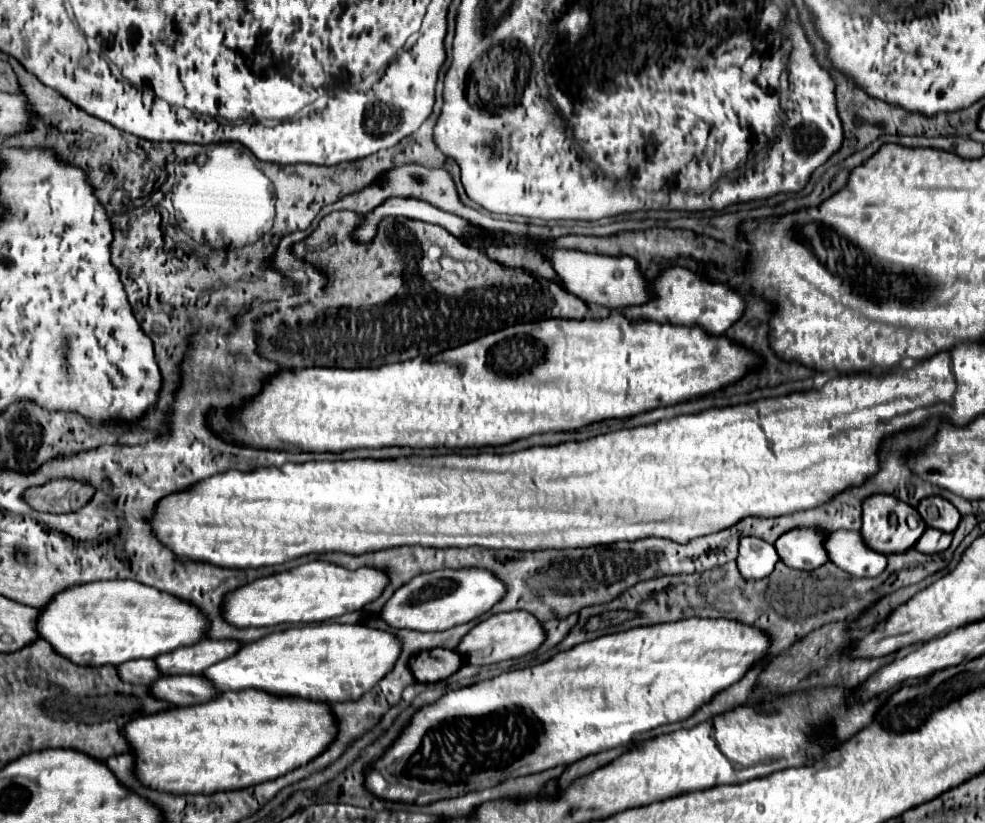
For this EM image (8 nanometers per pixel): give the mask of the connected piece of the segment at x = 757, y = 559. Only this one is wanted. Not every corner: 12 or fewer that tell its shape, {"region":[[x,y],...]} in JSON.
{"region":[[745,537],[737,565],[745,579],[767,577],[779,555],[763,539]]}

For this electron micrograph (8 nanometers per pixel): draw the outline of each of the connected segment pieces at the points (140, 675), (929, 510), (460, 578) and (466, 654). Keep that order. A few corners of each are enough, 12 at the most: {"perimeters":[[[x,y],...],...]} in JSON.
{"perimeters":[[[127,661],[117,669],[125,683],[151,685],[161,673],[155,661]],[[943,497],[917,505],[927,527],[953,533],[959,511]],[[485,569],[421,573],[381,609],[391,629],[445,631],[505,589]],[[523,611],[495,613],[457,645],[467,665],[533,653],[543,627]]]}

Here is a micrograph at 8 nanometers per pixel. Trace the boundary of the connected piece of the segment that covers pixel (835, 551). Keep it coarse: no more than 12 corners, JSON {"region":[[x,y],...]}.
{"region":[[855,531],[831,533],[829,559],[853,577],[877,577],[887,557]]}

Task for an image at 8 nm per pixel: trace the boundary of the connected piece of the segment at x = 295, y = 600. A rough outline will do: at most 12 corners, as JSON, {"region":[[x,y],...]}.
{"region":[[311,561],[225,593],[237,627],[321,623],[375,601],[379,569]]}

